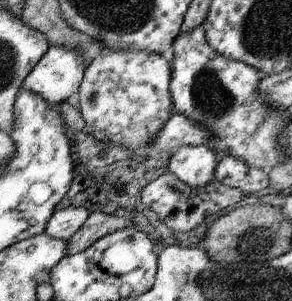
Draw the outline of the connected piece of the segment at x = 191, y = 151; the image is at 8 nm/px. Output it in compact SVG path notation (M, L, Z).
M205 145L182 146L170 158L166 171L172 172L188 188L199 188L214 181L214 170L219 161L220 157L218 157L212 147Z

